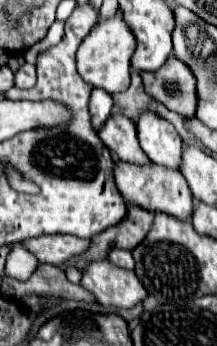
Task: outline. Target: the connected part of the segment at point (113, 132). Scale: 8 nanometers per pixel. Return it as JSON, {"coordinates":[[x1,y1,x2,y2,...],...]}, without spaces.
{"coordinates":[[111,115,99,129,99,139,105,143,105,147,121,161,147,165,151,163,149,157,143,153,137,141,135,125,125,115]]}

